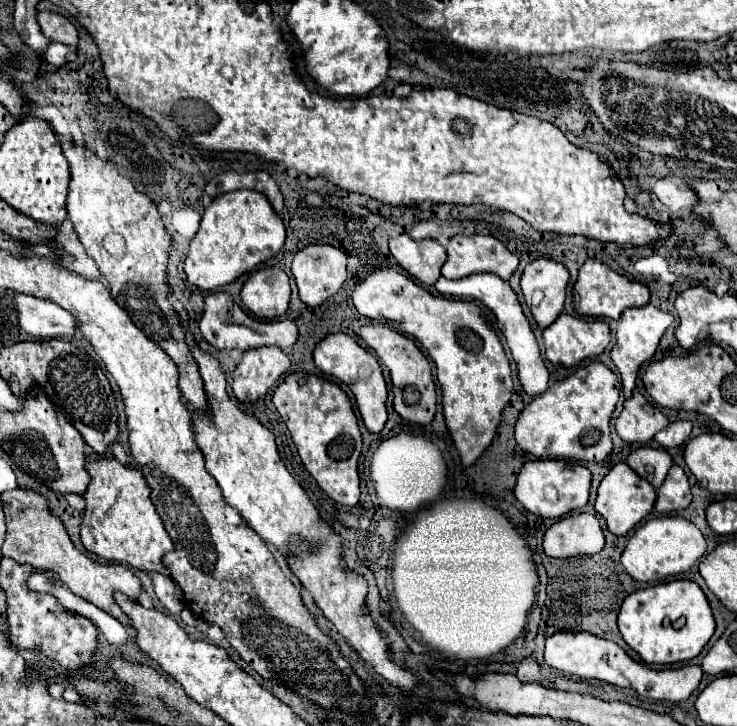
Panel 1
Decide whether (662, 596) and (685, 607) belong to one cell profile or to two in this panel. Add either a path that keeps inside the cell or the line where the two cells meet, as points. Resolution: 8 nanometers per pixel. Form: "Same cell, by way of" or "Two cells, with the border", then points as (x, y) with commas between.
Same cell, by way of (674, 602)

